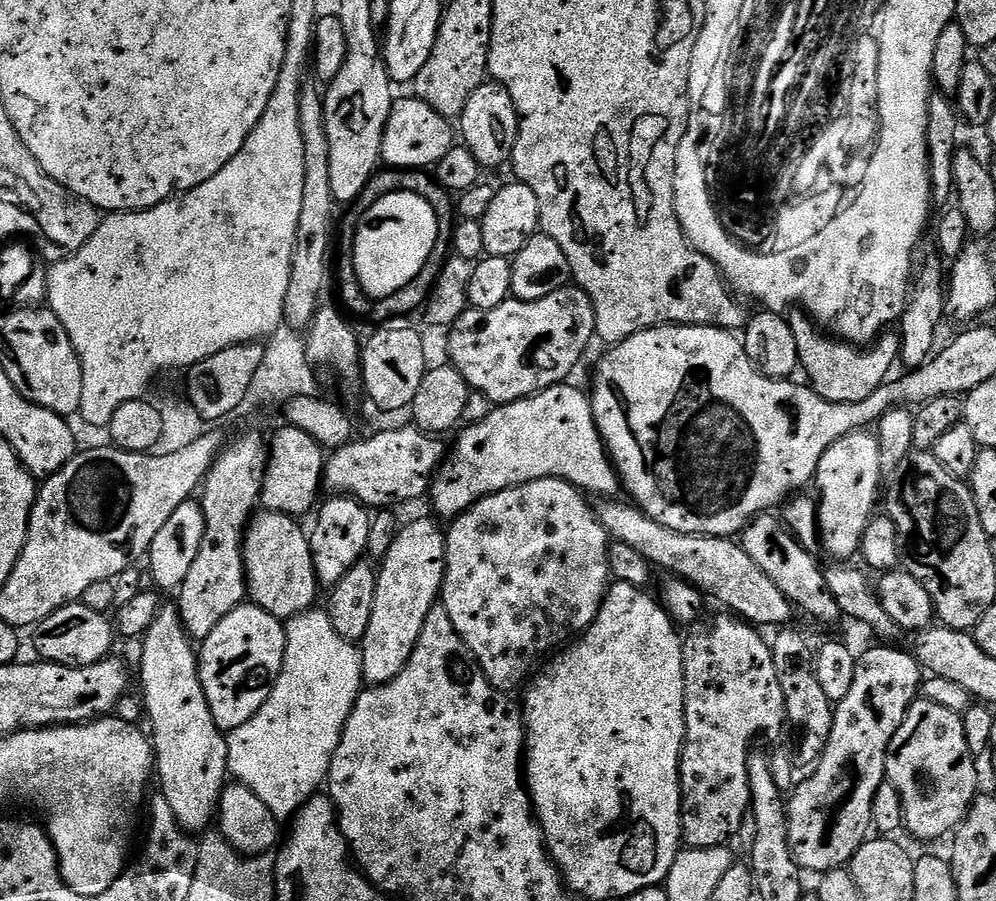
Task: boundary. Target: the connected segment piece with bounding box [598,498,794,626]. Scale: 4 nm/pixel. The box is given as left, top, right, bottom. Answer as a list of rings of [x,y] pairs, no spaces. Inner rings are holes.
[[[608,498],[599,505],[598,515],[602,526],[608,532],[609,537],[617,544],[634,546],[640,554],[645,556],[655,569],[665,568],[677,580],[684,580],[687,584],[693,584],[705,597],[717,600],[725,604],[729,613],[735,614],[742,620],[748,621],[753,626],[765,626],[764,624],[787,625],[788,619],[794,613],[794,605],[788,596],[770,582],[770,578],[759,568],[750,554],[735,539],[727,536],[703,536],[702,534],[682,534],[678,530],[670,530],[670,526],[662,526],[662,522],[654,522],[641,508],[631,502],[623,504],[620,498]]]

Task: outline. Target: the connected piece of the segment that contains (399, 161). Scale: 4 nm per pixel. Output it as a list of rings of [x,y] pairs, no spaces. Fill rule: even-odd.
[[[408,94],[405,100],[393,99],[380,155],[381,161],[389,169],[431,169],[439,160],[446,158],[453,146],[454,124],[449,117],[438,114],[434,106],[426,106],[426,102],[417,100],[412,94]]]

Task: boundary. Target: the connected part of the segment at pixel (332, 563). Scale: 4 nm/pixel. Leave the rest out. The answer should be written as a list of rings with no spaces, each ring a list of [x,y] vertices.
[[[332,494],[327,498],[329,500],[325,504],[323,501],[315,513],[316,525],[310,528],[308,541],[317,580],[321,585],[331,586],[340,581],[342,574],[346,574],[350,566],[365,559],[372,516],[369,509],[354,496]]]

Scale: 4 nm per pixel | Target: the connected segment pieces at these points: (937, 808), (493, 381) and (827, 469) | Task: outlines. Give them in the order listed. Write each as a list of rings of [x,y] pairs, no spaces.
[[[923,698],[913,702],[886,758],[887,783],[902,794],[904,828],[920,840],[940,840],[955,833],[978,795],[976,764],[977,757],[966,746],[963,719],[957,713]]]
[[[569,286],[558,290],[554,294],[550,294],[550,298],[542,298],[538,302],[522,302],[521,300],[513,300],[509,298],[506,302],[502,302],[502,306],[494,306],[494,310],[486,310],[479,312],[477,308],[469,308],[467,312],[462,314],[462,318],[458,318],[458,322],[453,324],[448,336],[448,356],[452,367],[458,370],[458,374],[462,374],[462,378],[466,378],[469,389],[473,392],[481,392],[486,394],[492,400],[493,405],[509,404],[515,400],[525,400],[528,396],[534,396],[537,392],[546,390],[555,384],[565,383],[569,379],[568,376],[580,364],[580,359],[584,356],[584,351],[588,348],[588,343],[594,340],[596,336],[596,311],[592,305],[592,299],[575,286]]]
[[[871,431],[851,432],[849,436],[838,438],[838,442],[834,442],[834,446],[822,454],[816,467],[814,488],[820,491],[820,543],[823,551],[833,556],[833,561],[851,561],[851,556],[861,551],[868,523],[874,519],[877,511],[876,495],[882,492],[880,479],[880,441]]]

